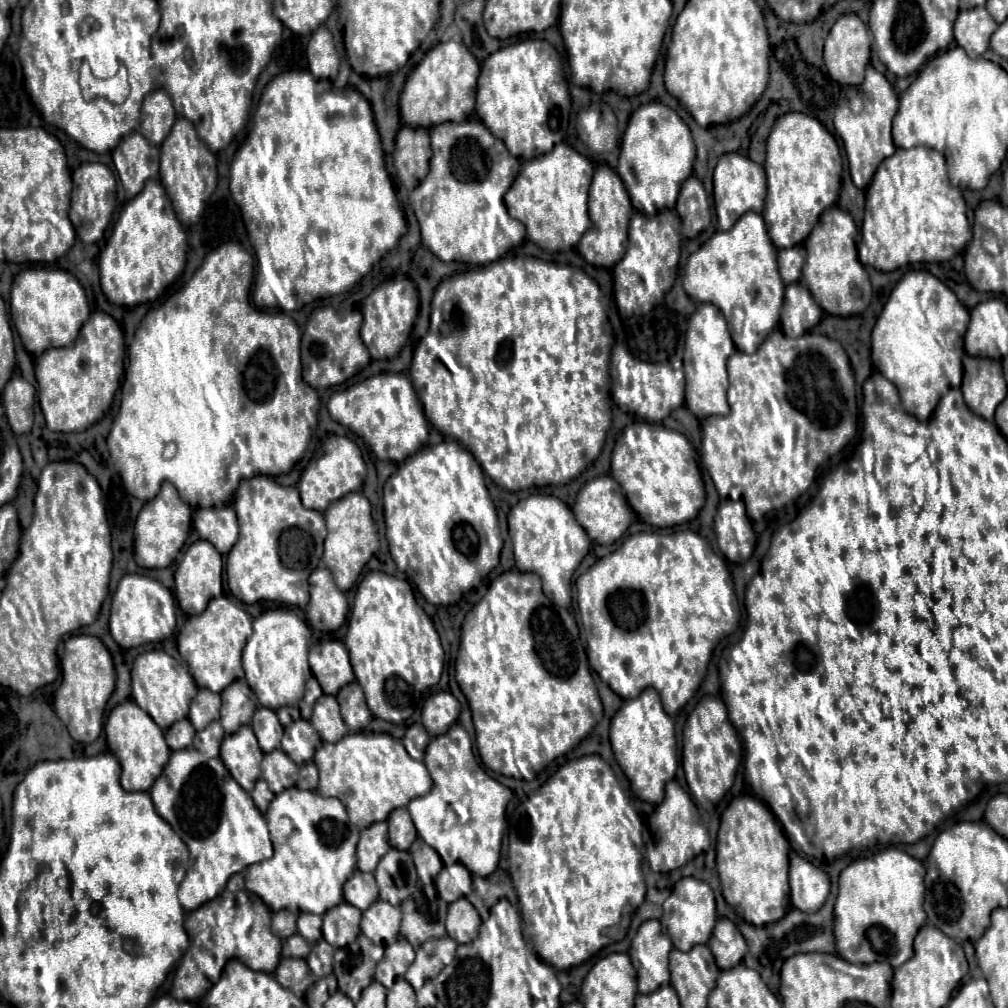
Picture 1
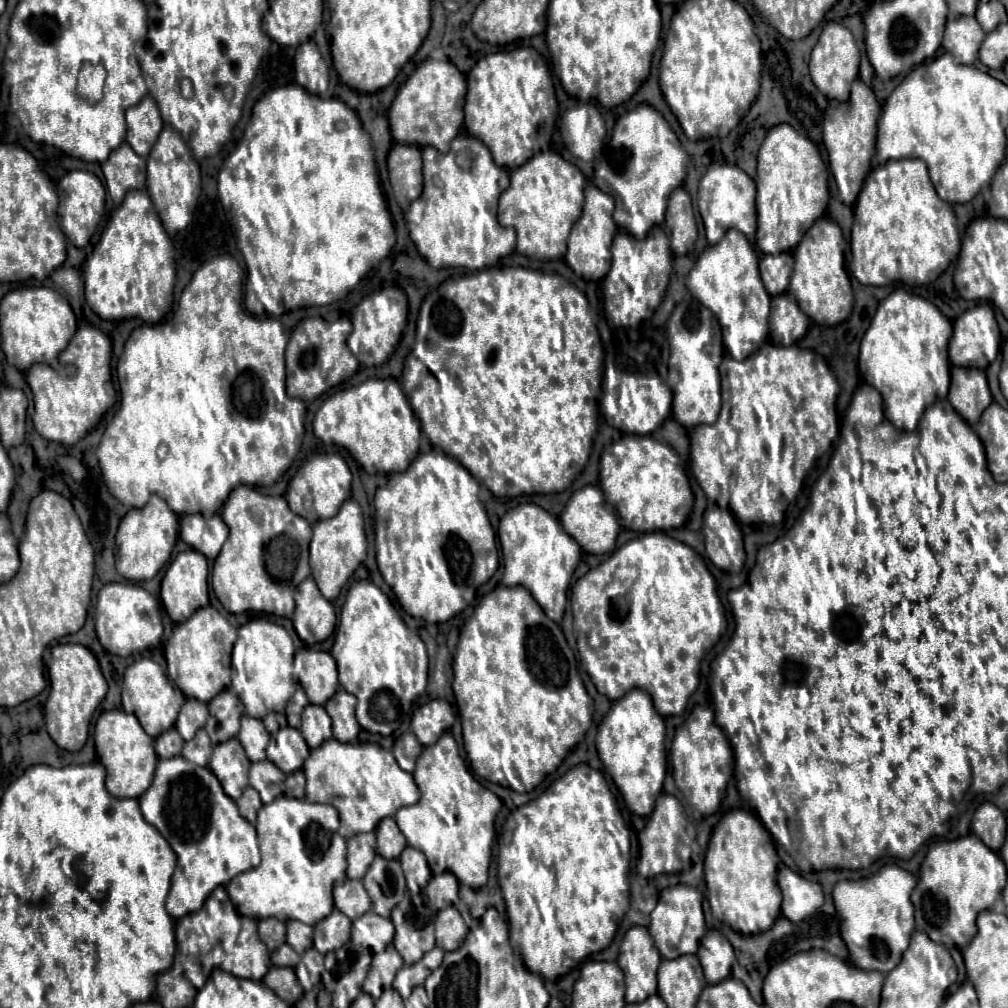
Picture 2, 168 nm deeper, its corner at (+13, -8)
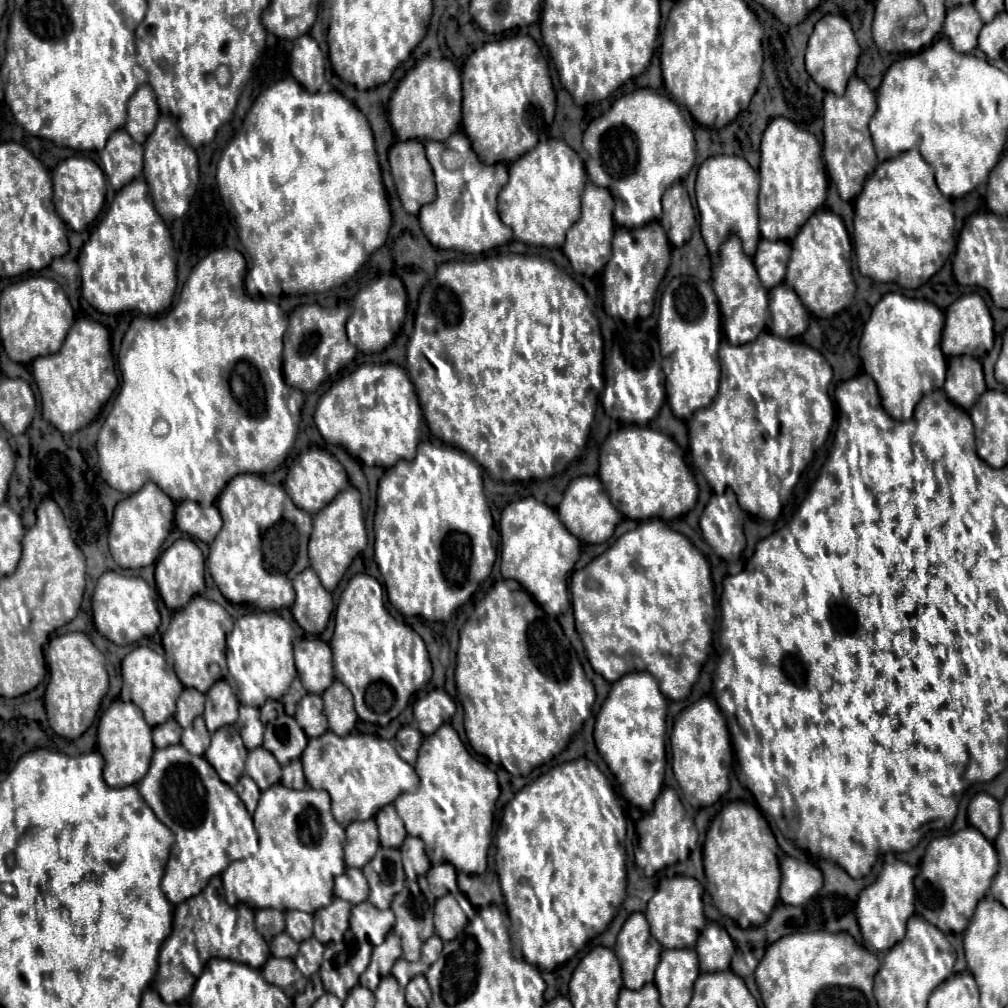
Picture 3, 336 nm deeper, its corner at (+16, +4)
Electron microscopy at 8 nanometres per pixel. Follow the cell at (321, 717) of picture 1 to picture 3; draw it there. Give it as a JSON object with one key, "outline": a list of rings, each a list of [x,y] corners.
{"outline":[[[308,693],[300,705],[296,707],[296,721],[300,721],[300,727],[308,737],[320,737],[328,729],[328,721],[322,713],[322,697]]]}

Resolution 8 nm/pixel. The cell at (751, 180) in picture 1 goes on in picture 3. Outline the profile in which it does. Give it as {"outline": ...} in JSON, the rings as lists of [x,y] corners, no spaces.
{"outline":[[[718,155],[708,157],[696,175],[696,203],[700,211],[700,229],[702,237],[710,249],[710,255],[720,249],[720,241],[724,237],[730,237],[736,233],[742,241],[744,253],[752,257],[756,253],[756,245],[760,241],[760,229],[758,229],[758,173],[748,165],[746,159],[736,155]]]}

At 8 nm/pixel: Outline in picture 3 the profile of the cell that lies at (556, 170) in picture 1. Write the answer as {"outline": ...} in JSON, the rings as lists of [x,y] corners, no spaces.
{"outline":[[[548,141],[546,147],[540,145],[532,153],[524,153],[518,161],[514,161],[510,167],[510,181],[502,187],[498,195],[498,213],[500,219],[512,227],[514,239],[526,243],[526,245],[536,245],[536,247],[562,247],[566,231],[580,219],[580,199],[584,185],[588,181],[586,169],[578,153],[568,147],[564,141]]]}

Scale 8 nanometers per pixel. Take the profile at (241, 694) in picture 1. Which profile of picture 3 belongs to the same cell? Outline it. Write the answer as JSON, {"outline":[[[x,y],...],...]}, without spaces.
{"outline":[[[224,679],[216,681],[206,693],[204,719],[206,719],[208,731],[214,733],[216,729],[224,725],[232,725],[238,717],[238,705],[240,703],[238,703],[234,689]]]}

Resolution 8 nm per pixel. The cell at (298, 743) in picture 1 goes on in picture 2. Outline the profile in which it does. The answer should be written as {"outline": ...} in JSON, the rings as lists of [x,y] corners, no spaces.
{"outline":[[[283,727],[271,735],[271,743],[267,747],[267,759],[275,763],[285,775],[301,769],[307,757],[309,747],[297,729]]]}

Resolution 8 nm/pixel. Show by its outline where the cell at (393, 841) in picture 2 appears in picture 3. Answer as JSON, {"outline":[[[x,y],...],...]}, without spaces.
{"outline":[[[386,805],[378,811],[376,815],[376,825],[380,831],[380,845],[386,847],[400,847],[402,841],[406,839],[406,829],[402,819],[398,817],[394,805]]]}

